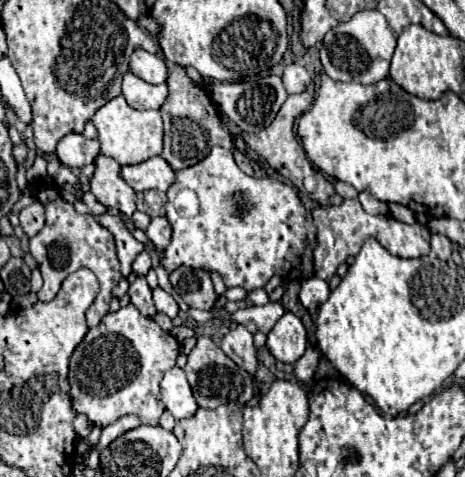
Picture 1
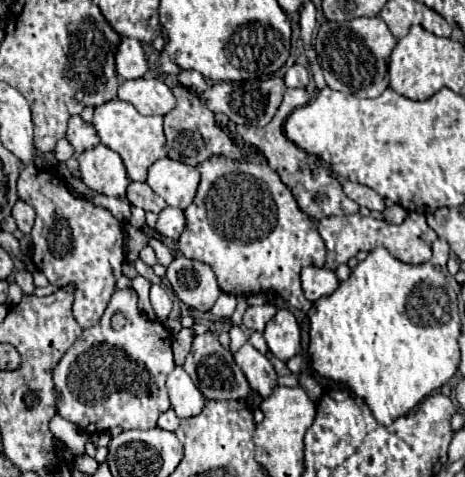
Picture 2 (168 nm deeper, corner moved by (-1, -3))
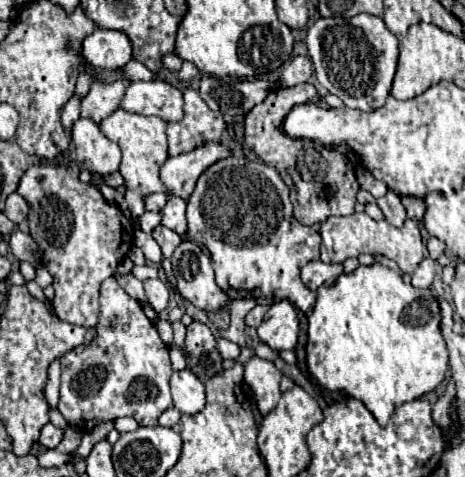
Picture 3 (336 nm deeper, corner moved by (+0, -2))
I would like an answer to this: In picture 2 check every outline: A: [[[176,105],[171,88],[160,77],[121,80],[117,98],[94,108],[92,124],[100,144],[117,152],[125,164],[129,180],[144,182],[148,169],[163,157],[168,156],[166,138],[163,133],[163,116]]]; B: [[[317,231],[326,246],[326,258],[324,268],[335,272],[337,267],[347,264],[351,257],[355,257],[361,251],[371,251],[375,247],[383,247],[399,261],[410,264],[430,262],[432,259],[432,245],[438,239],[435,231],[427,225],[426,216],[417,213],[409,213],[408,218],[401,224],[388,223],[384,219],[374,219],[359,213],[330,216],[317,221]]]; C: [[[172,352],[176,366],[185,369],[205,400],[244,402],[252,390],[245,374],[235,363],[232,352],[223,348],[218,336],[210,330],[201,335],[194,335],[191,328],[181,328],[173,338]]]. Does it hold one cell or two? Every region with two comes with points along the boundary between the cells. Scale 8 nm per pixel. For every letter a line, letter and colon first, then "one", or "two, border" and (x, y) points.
A: two, border (116, 98), (130, 102), (142, 114), (159, 114), (162, 116)
B: one
C: two, border (194, 335), (190, 350), (183, 365)

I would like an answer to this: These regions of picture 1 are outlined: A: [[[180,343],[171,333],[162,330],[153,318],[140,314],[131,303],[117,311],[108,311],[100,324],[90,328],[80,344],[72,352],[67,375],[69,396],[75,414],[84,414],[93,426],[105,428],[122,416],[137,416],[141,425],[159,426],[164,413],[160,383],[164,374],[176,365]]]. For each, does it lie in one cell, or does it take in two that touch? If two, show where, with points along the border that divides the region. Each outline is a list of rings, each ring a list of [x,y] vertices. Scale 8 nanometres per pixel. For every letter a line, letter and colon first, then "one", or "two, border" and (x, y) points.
A: one

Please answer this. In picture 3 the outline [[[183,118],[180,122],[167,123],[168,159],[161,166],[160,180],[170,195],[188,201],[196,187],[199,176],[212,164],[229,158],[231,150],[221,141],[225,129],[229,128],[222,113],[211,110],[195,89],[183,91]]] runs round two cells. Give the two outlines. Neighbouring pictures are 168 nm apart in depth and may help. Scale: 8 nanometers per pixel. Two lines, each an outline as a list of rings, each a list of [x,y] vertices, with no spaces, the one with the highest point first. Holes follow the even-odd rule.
[[[195,89],[183,91],[183,118],[180,122],[167,123],[168,157],[191,152],[204,141],[221,141],[225,129],[229,128],[223,120],[222,113],[211,110]]]
[[[204,141],[191,152],[169,157],[160,169],[160,180],[170,195],[188,201],[199,176],[212,164],[229,158],[231,150],[222,141]]]

